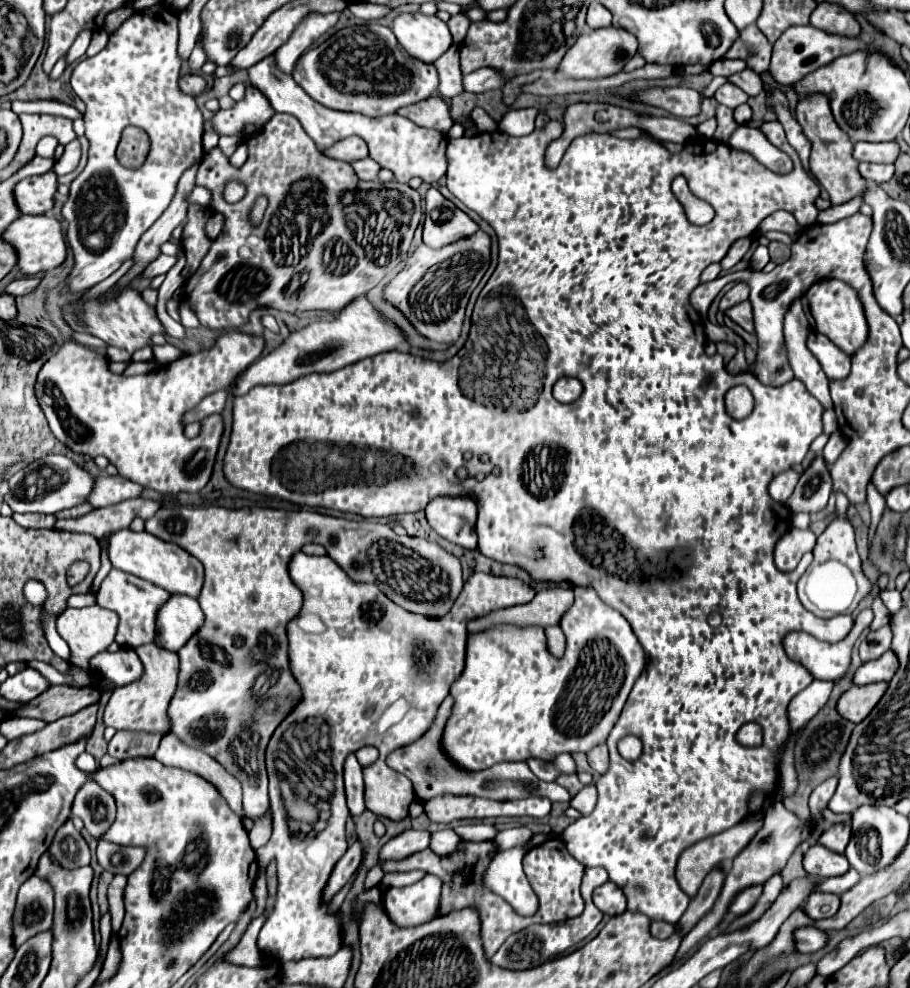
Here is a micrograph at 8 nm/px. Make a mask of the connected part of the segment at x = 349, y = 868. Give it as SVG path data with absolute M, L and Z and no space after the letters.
M351 844L349 850L341 856L341 860L335 864L331 878L327 882L327 886L323 888L323 902L325 900L333 900L333 896L349 882L349 878L355 874L355 870L359 868L361 862L361 844Z

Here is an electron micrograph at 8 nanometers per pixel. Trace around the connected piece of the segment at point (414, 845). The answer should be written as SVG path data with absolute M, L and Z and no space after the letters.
M405 830L399 836L391 838L379 852L379 860L403 860L429 846L429 832L425 830Z

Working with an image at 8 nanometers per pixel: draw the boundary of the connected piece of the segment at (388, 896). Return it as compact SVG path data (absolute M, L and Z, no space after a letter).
M425 874L411 886L389 888L383 896L389 920L403 928L429 922L437 914L441 886L443 882L437 876Z

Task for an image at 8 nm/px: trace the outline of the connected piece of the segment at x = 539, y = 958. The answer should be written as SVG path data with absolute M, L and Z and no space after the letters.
M587 868L581 882L581 896L585 900L583 914L577 916L577 918L559 922L559 924L533 924L533 926L509 936L503 942L503 946L497 950L497 954L491 958L491 964L499 966L499 968L507 968L507 970L527 970L527 968L541 966L549 958L553 958L557 954L563 954L571 946L579 944L583 938L587 938L595 930L595 926L603 918L603 912L593 906L592 894L597 886L601 886L607 880L609 880L609 876L607 876L607 872L603 868Z

